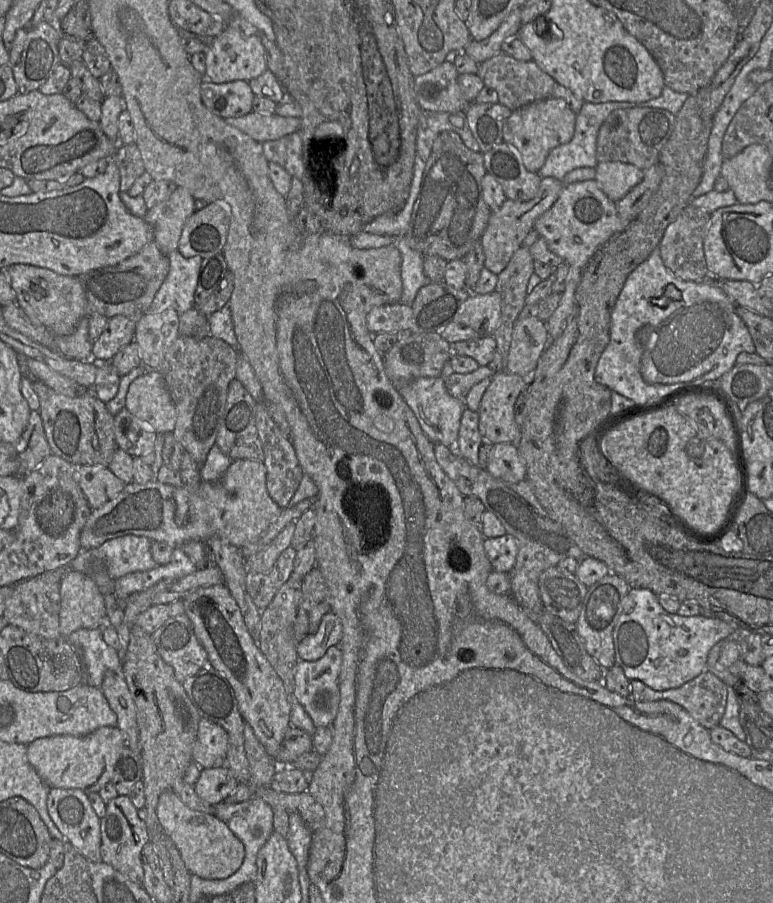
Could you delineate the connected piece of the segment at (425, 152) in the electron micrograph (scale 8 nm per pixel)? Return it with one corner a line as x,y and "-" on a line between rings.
422,110
417,127
416,154
423,161
427,161
429,158
437,136
446,130
456,132
470,150
480,151
480,147
469,129
466,111
435,112

